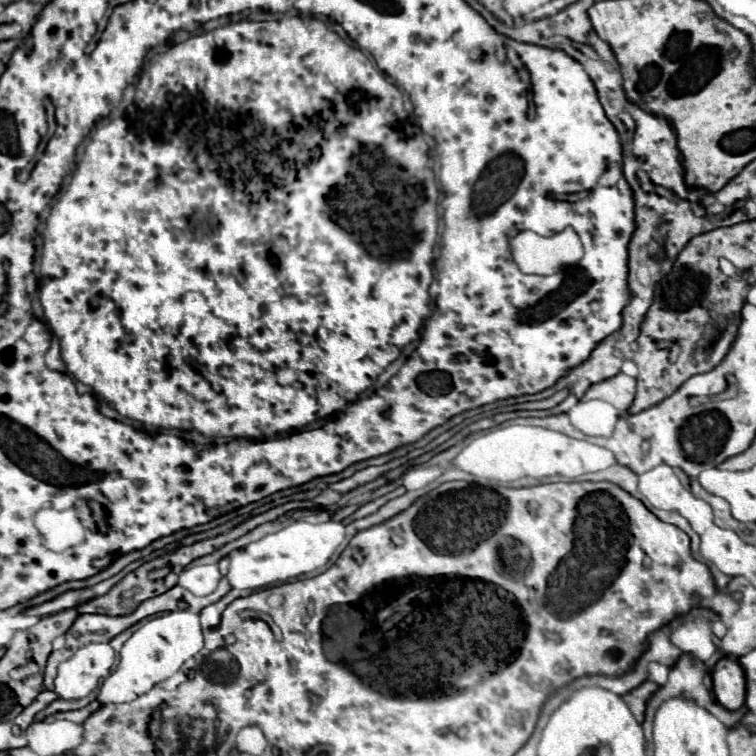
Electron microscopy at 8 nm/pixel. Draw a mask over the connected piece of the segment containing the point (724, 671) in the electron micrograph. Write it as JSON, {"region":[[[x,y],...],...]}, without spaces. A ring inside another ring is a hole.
{"region":[[[722,658],[712,670],[714,696],[726,710],[738,710],[744,704],[746,676],[742,666],[734,658]]]}

